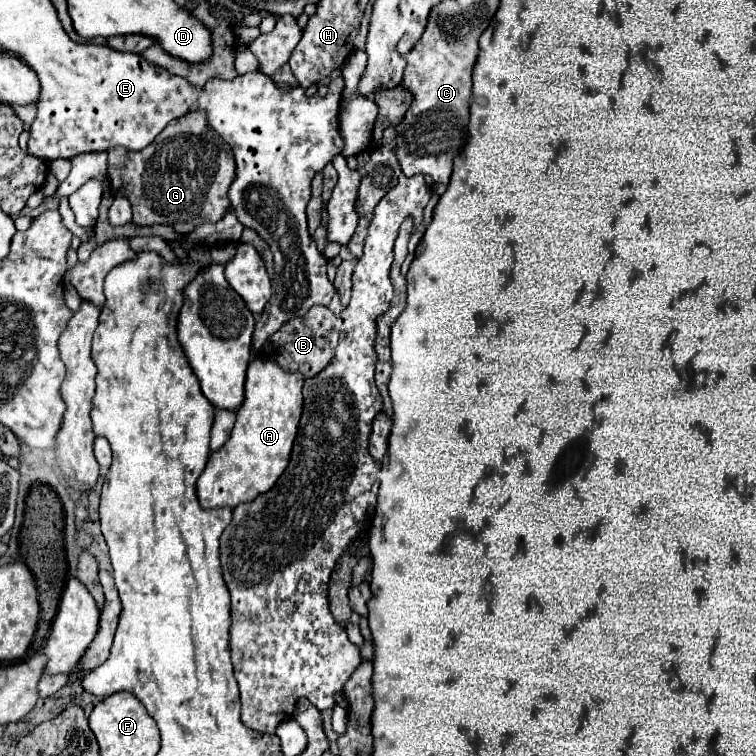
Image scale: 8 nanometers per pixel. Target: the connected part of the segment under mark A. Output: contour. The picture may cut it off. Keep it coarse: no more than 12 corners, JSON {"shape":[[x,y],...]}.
{"shape":[[254,359],[230,439],[196,483],[204,509],[236,507],[284,473],[300,373]]}

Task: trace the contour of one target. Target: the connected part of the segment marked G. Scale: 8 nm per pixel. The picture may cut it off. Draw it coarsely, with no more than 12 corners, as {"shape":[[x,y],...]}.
{"shape":[[206,111],[142,151],[108,151],[136,225],[178,233],[228,213],[230,145]]}

